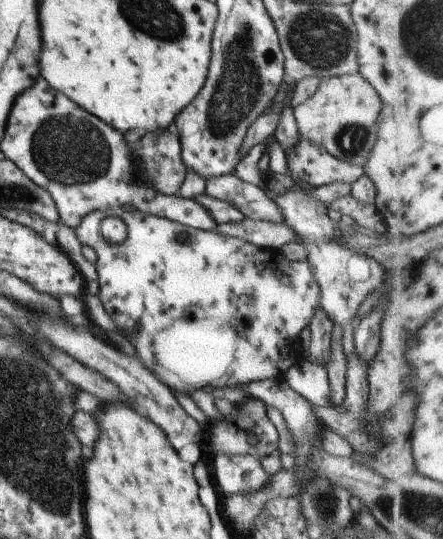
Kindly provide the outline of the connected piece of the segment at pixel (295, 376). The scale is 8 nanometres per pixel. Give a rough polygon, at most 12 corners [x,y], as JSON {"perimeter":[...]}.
{"perimeter":[[303,359],[284,379],[306,401],[332,407],[324,366]]}

